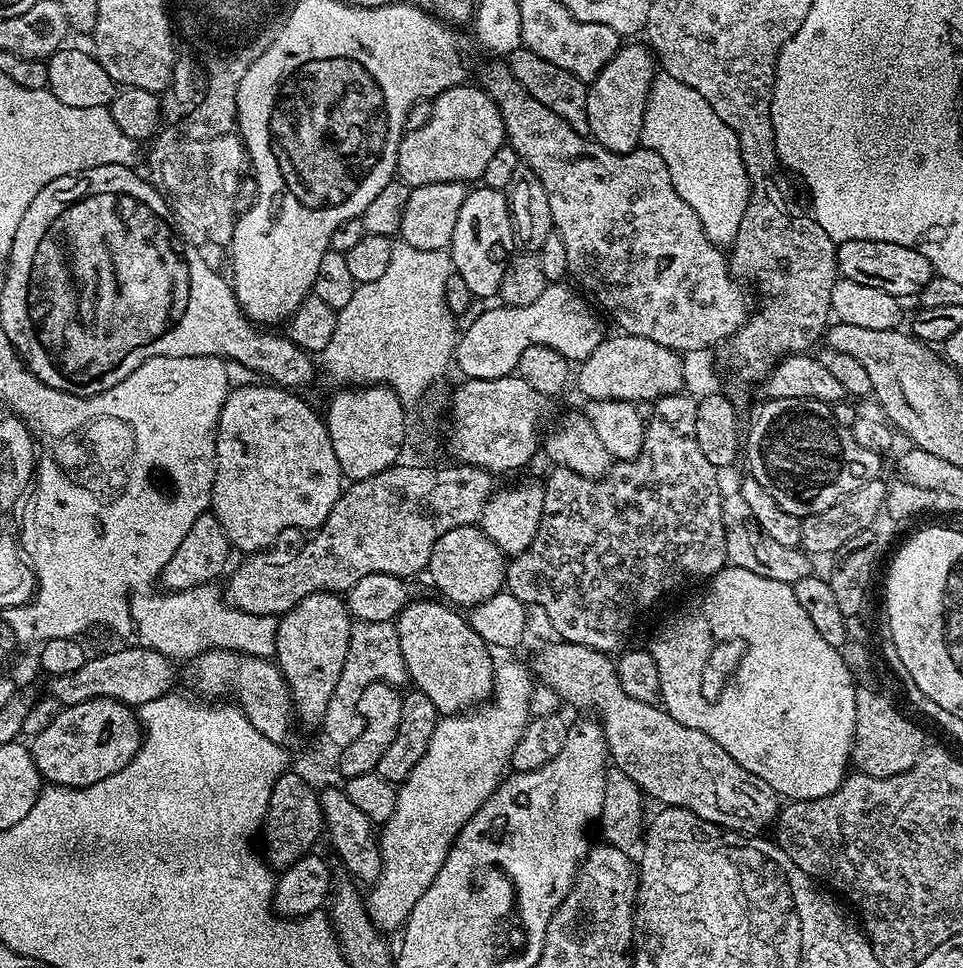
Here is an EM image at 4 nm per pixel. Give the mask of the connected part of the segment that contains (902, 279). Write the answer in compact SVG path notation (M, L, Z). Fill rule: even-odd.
M855 240L836 245L836 271L845 280L858 282L861 286L875 286L897 298L919 297L934 275L930 262L926 262L926 258L918 254L918 250L898 246L898 242L869 240Z

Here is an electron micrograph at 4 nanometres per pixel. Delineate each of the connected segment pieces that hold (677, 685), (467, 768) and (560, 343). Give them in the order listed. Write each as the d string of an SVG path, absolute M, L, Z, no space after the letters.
M725 566L722 571L711 577L707 584L708 589L705 590L700 605L693 612L662 625L650 645L654 666L658 666L660 700L664 711L683 726L709 735L735 762L772 786L780 798L787 798L789 801L826 798L831 792L838 790L849 771L856 725L857 685L854 683L852 671L846 666L841 649L830 646L830 642L824 641L822 634L814 630L814 622L810 622L810 617L803 612L798 598L794 598L792 585L786 582L774 582L774 578L762 578L762 574L754 574L750 570Z
M508 660L505 664L497 663L490 693L492 704L484 702L471 710L445 715L437 723L426 752L422 754L422 758L418 758L414 770L410 770L404 783L399 785L394 814L390 814L390 818L378 832L382 862L380 872L371 881L369 888L372 889L366 892L366 905L369 917L381 933L389 934L395 928L396 931L403 929L408 915L414 910L414 902L418 902L418 898L426 894L430 882L434 882L438 870L442 870L442 862L446 862L452 843L458 838L468 819L488 801L490 794L500 785L509 767L514 746L529 722L528 707L533 687L534 676L529 665L527 668L516 660Z
M550 282L546 290L542 290L541 297L528 306L510 307L498 304L498 307L490 308L478 315L466 332L470 339L461 337L457 341L456 349L453 352L455 368L457 367L463 373L463 377L472 380L509 376L515 371L522 351L536 345L550 346L552 350L557 350L569 362L584 361L606 338L606 331L604 332L601 320L590 308L591 303L577 289L574 291L566 285L567 283L564 282Z

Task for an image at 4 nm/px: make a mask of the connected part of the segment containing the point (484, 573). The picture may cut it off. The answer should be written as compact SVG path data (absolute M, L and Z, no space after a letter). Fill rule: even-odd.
M467 524L446 530L446 534L434 542L434 554L430 554L426 572L432 575L433 586L449 605L471 610L505 587L506 557L498 550L498 546L494 546L494 542L490 542L490 538L486 538L479 526Z

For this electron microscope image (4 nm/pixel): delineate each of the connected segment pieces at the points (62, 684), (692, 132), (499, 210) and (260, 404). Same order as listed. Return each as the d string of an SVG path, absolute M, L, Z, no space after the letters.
M123 646L117 652L108 652L105 656L85 659L74 674L62 674L51 677L47 681L47 695L55 699L61 706L69 708L78 706L78 702L86 702L94 698L110 698L120 700L129 706L139 706L159 696L169 695L172 688L173 661L161 652L149 648Z
M663 74L653 79L640 135L643 147L653 148L662 162L666 162L666 170L670 170L670 182L674 182L678 198L682 198L682 202L686 202L686 206L698 214L698 222L702 222L706 238L715 244L730 246L738 234L738 226L742 222L742 214L746 214L750 196L745 191L745 177L740 174L729 182L729 192L720 192L716 128L718 121L714 110L710 110L710 102L706 102L698 90L678 82L678 78Z
M476 187L469 191L466 202L462 202L462 210L458 210L458 223L454 225L454 238L450 245L452 267L455 275L460 276L462 282L466 282L466 286L470 286L470 294L473 298L480 298L480 296L495 297L502 286L502 274L506 274L508 261L514 255L512 215L508 209L508 197L501 189Z
M268 382L248 384L245 388L233 387L224 400L220 411L220 424L216 427L216 473L212 487L212 502L210 511L216 515L222 530L226 534L228 543L240 554L251 554L271 549L271 544L283 534L287 528L309 528L315 530L326 522L330 510L334 510L334 502L338 502L342 491L342 477L338 466L338 454L334 454L334 446L330 442L328 425L295 391L273 386Z

